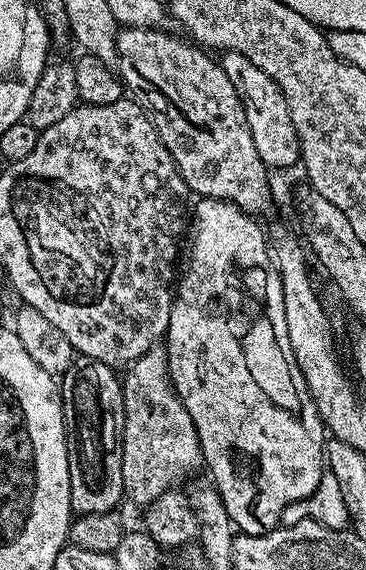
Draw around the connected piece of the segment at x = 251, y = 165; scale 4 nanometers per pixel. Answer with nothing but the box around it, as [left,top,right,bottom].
[116,26,271,216]

